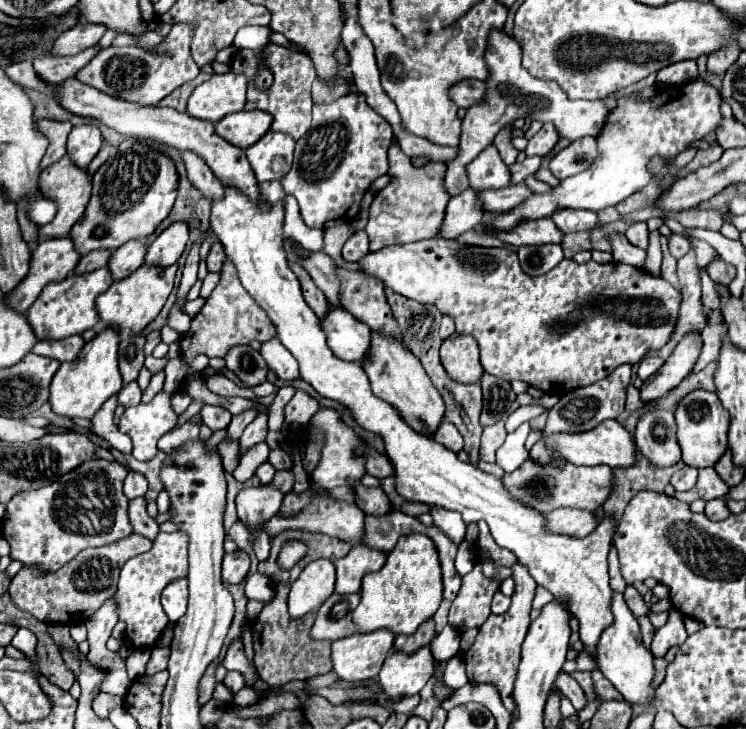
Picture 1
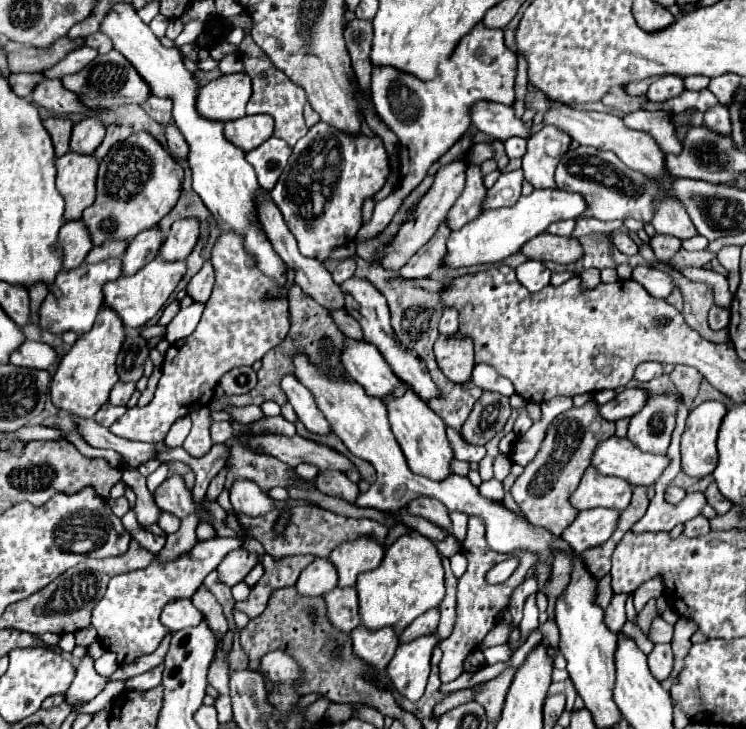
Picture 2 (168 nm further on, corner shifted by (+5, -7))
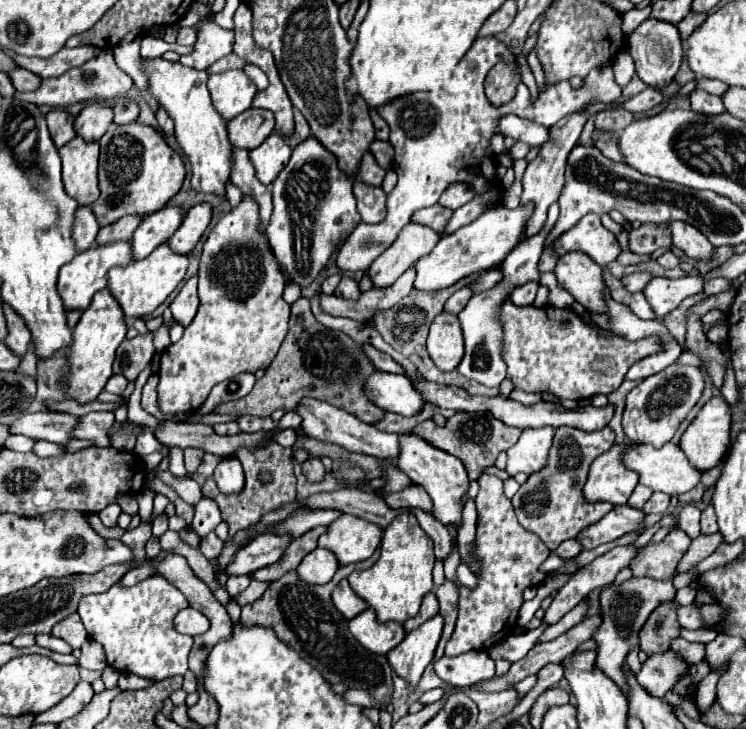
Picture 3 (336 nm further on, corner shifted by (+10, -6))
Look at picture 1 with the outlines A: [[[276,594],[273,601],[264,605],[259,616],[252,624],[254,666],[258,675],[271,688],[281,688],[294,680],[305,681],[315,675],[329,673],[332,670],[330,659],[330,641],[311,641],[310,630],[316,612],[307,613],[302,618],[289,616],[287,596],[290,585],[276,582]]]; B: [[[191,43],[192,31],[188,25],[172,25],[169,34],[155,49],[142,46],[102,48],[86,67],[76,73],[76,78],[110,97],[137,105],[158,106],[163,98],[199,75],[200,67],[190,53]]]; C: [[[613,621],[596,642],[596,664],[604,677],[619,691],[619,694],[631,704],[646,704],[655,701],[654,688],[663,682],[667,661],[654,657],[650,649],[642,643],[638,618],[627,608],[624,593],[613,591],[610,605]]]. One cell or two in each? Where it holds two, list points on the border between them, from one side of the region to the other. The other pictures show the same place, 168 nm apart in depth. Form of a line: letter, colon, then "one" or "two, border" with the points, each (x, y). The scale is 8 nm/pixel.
A: one
B: one
C: two, border (654, 657), (652, 659), (654, 672), (650, 682), (653, 688)

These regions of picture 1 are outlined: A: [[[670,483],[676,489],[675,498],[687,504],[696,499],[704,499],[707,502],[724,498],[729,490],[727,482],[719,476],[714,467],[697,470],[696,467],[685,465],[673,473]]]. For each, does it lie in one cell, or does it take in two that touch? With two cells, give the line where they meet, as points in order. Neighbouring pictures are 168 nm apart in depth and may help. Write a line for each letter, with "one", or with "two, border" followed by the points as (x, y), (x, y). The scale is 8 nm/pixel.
A: two, border (698, 470), (694, 484), (687, 490), (676, 492)

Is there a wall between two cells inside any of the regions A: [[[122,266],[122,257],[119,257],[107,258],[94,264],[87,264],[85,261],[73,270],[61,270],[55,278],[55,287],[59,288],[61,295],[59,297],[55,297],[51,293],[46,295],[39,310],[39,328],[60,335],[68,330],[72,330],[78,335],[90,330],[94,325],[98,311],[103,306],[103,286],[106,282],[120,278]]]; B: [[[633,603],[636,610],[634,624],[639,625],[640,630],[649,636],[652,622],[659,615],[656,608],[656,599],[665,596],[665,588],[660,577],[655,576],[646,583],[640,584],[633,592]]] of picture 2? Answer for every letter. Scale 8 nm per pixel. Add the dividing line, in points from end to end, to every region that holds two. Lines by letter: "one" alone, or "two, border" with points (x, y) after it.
A: one
B: two, border (655, 599), (651, 599), (638, 613), (636, 618), (638, 624)

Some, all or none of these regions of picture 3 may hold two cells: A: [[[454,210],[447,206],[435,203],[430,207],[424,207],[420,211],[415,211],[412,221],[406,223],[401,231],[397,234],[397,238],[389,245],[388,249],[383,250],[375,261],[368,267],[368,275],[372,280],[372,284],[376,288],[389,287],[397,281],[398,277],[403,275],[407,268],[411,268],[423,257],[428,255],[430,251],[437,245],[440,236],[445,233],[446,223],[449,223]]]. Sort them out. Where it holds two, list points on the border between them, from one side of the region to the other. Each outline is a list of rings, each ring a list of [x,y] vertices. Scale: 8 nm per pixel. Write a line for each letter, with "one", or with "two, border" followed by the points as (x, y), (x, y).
A: two, border (412, 221), (431, 226), (441, 234)

